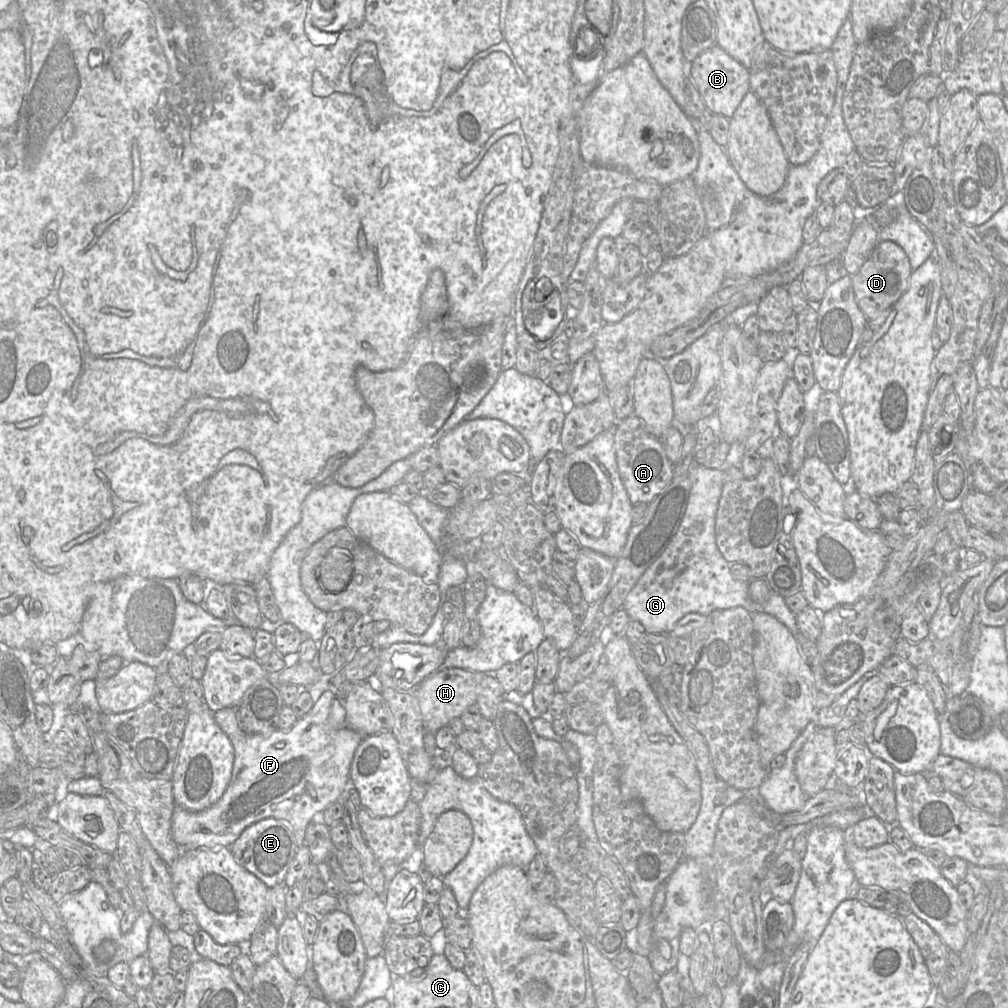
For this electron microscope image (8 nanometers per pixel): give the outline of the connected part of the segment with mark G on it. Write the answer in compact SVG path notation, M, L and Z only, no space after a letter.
M691 462L688 476L691 480L688 504L676 535L624 601L623 609L630 620L640 622L648 634L666 634L688 613L708 616L716 610L743 607L752 614L764 612L774 616L795 636L798 633L797 618L785 598L770 591L765 603L754 602L749 596L749 582L740 581L732 575L730 563L717 547L716 512L723 485L730 481L725 471Z

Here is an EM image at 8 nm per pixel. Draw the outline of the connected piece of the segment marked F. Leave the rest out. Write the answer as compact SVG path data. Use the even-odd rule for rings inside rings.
M329 690L325 691L320 696L320 698L314 703L312 709L303 717L298 718L294 726L287 732L275 730L268 735L250 735L245 733L240 728L237 721L237 709L235 707L228 707L215 712L214 719L216 723L229 737L234 748L234 766L232 771L232 777L222 797L209 808L199 812L192 812L180 806L175 806L172 816L172 835L176 844L182 850L197 848L217 849L223 847L231 847L247 827L262 819L272 817L281 821L285 821L290 826L290 830L292 831L295 837L297 847L305 845L305 833L308 824L314 819L320 819L320 814L323 812L323 810L325 810L329 805L336 802L340 798L342 792L345 790L345 786L349 779L350 766L354 753L363 738L365 738L346 726L345 717L345 708L341 705L339 699L334 695L334 693Z

